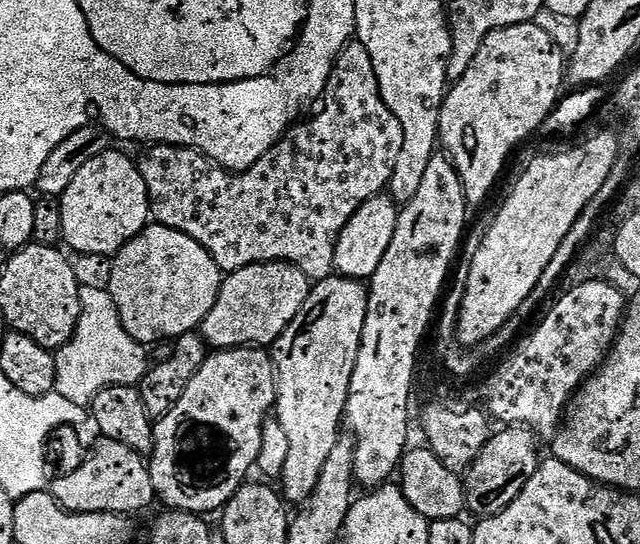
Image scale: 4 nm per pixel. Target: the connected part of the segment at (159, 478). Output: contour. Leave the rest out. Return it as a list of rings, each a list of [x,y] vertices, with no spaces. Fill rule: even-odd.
[[[247,346],[244,348],[228,348],[225,350],[214,350],[207,355],[204,366],[200,366],[200,370],[196,370],[196,378],[192,378],[192,382],[188,382],[188,390],[184,390],[184,395],[180,398],[180,402],[176,402],[176,406],[172,406],[172,410],[168,410],[168,414],[164,414],[154,424],[154,451],[148,457],[150,466],[150,477],[152,478],[152,486],[154,487],[154,495],[159,501],[166,503],[165,507],[170,510],[179,512],[196,512],[199,514],[207,514],[206,512],[217,513],[226,507],[226,504],[236,494],[236,490],[247,483],[246,476],[257,465],[258,455],[260,454],[260,442],[262,441],[262,431],[264,430],[264,422],[271,419],[272,413],[275,411],[278,402],[278,369],[274,366],[274,357],[265,347]]]

